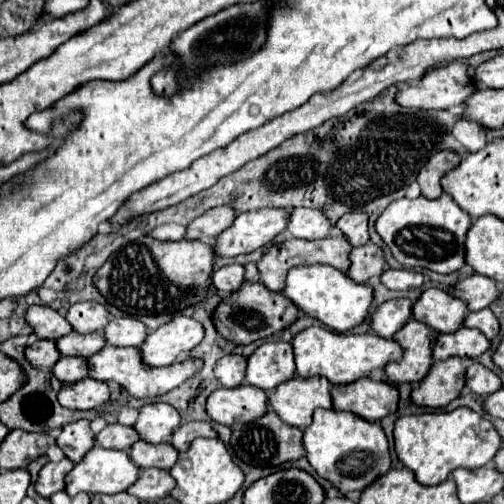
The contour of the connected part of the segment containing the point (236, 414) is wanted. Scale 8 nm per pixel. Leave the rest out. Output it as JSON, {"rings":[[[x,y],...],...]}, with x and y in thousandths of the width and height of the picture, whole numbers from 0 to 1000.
{"rings":[[[480,762],[472,770],[433,770],[413,786],[409,813],[421,833],[464,845],[512,833],[532,813],[532,782],[500,762]]]}

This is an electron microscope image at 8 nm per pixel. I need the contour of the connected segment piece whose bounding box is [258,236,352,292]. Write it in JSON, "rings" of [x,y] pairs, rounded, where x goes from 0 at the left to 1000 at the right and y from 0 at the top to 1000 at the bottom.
{"rings":[[[659,468],[659,472],[643,472],[643,476],[595,476],[595,472],[579,472],[579,476],[563,476],[556,484],[544,484],[512,520],[512,536],[516,536],[516,560],[540,575],[540,579],[560,579],[563,575],[563,556],[571,548],[571,536],[583,528],[619,528],[619,524],[655,524],[663,532],[671,532],[675,540],[687,540],[694,532],[694,496],[698,488],[690,484],[687,468]]]}

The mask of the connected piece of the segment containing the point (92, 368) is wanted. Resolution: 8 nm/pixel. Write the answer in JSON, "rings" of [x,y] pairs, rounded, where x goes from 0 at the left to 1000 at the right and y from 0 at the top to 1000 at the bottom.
{"rings":[[[206,687],[198,698],[190,698],[187,706],[175,710],[175,742],[183,750],[202,754],[202,758],[226,754],[238,766],[246,766],[266,790],[321,786],[321,782],[345,774],[349,766],[357,766],[361,758],[369,758],[389,738],[397,738],[401,726],[405,726],[401,714],[369,710],[369,714],[345,718],[329,730],[294,730],[294,722],[278,722],[278,694],[274,690],[222,690],[222,687]]]}

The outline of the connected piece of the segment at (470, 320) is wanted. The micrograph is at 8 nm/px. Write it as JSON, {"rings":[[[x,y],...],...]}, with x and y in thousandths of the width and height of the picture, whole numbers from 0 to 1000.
{"rings":[[[960,611],[960,615],[948,615],[948,619],[929,619],[925,635],[921,635],[921,647],[948,651],[972,675],[980,667],[988,667],[988,659],[992,659],[992,643],[988,643],[988,635],[984,635],[984,627],[972,611]]]}

